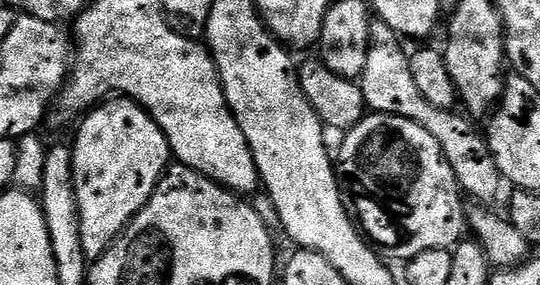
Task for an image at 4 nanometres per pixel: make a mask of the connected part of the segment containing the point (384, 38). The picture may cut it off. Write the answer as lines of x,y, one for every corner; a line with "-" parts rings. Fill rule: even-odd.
373,21
370,32
371,48
366,56
366,68
358,79
360,90
368,105
368,110
377,114
393,114
411,122
417,122
430,136
438,140
450,168
454,168
454,176
458,180
460,189
469,199
477,198
477,203
488,204
491,198
500,194
502,179
500,169
488,147
488,139
483,133
476,134
476,130
467,122
469,119
456,110
434,108
422,92
418,92
414,84
414,75
410,72
410,54
400,47
401,35
396,34
390,24

